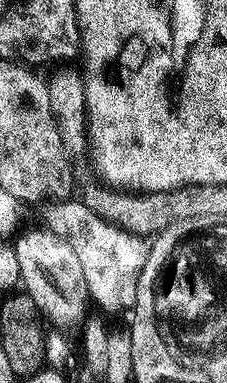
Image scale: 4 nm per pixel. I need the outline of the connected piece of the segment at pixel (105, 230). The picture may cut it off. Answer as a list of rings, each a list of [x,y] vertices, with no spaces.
[[[71,198],[59,203],[58,224],[61,235],[76,250],[76,258],[80,258],[80,266],[84,266],[86,288],[90,297],[106,312],[122,312],[130,310],[136,302],[137,279],[140,270],[144,270],[144,262],[148,244],[143,237],[133,236],[115,224],[108,224],[97,216],[81,199]]]

